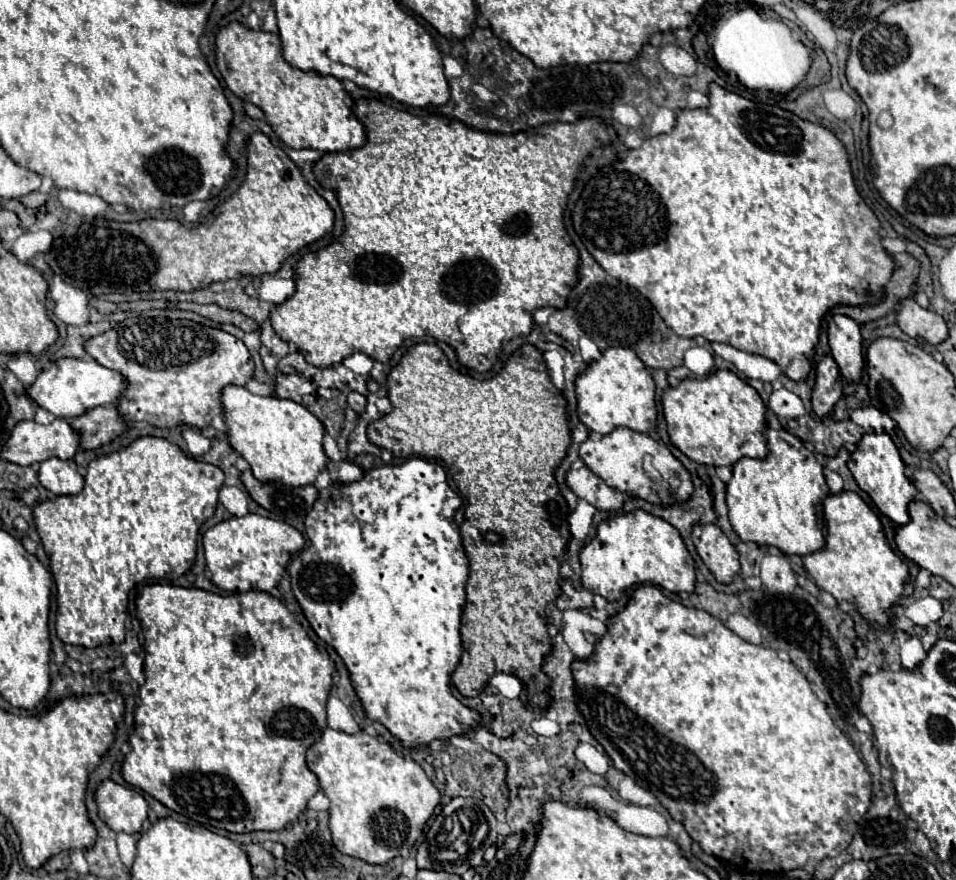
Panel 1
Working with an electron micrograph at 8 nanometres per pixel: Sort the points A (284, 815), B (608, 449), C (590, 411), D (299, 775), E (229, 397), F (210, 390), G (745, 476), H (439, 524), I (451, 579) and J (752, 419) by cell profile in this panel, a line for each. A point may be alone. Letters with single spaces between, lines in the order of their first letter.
A D
B
C
E
F
G
H I
J

